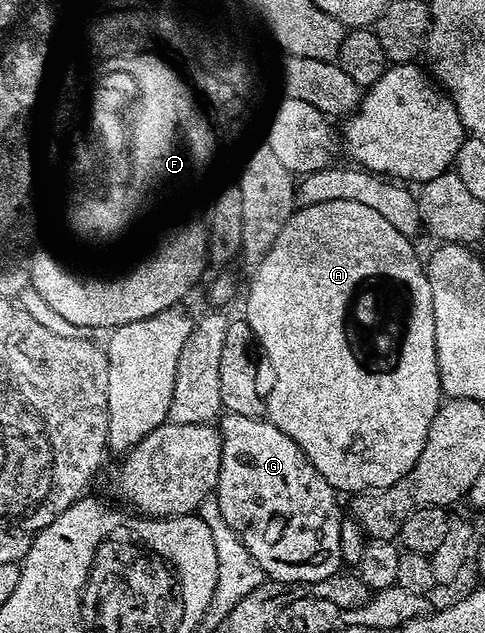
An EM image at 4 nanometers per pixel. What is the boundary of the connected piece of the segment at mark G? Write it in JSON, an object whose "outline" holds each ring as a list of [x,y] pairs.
{"outline":[[[233,412],[219,417],[218,431],[222,442],[222,466],[216,483],[214,499],[218,502],[218,506],[222,506],[222,518],[226,518],[226,526],[230,526],[230,530],[234,530],[234,534],[238,534],[238,538],[244,543],[246,550],[250,550],[250,554],[254,554],[254,562],[258,562],[258,566],[262,566],[265,577],[277,584],[309,584],[310,582],[322,582],[326,578],[337,575],[342,568],[342,545],[338,542],[338,534],[342,530],[341,497],[336,489],[330,486],[330,482],[326,482],[326,478],[322,478],[322,474],[318,474],[318,470],[314,468],[310,458],[306,458],[306,454],[302,454],[300,444],[294,442],[294,438],[286,438],[286,434],[282,434],[282,430],[278,430],[278,426],[271,424],[267,418],[246,418],[242,414]]]}

